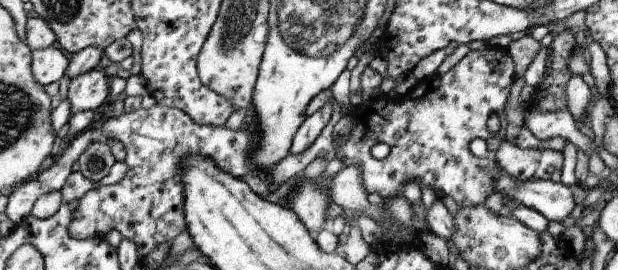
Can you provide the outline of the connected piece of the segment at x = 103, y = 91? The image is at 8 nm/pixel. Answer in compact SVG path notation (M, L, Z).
M102 68L77 76L70 81L67 99L71 116L82 110L96 110L110 98L109 78Z

